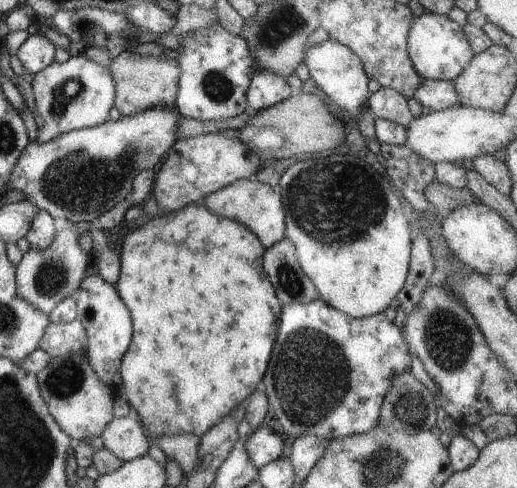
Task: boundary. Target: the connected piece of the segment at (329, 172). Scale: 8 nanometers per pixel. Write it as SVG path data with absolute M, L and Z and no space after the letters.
M333 153L329 157L297 161L281 175L279 187L286 221L285 237L295 245L298 263L315 285L319 298L353 318L384 313L406 283L412 247L402 199L391 183L363 159Z

